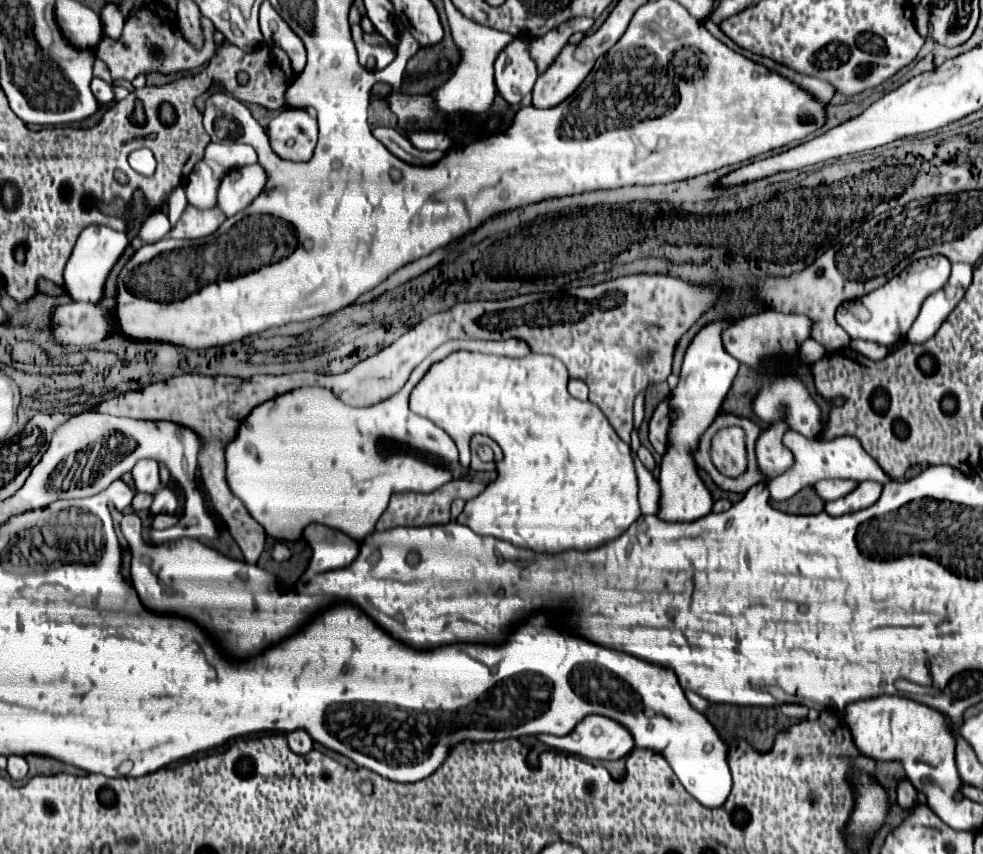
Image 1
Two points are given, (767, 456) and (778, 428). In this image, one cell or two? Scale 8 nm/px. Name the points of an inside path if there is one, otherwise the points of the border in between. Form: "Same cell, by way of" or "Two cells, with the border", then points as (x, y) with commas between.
Same cell, by way of (761, 448)

